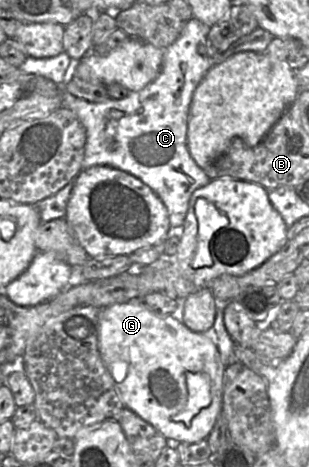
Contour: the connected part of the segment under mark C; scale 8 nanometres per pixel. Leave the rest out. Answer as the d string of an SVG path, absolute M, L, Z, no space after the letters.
M194 17L186 21L180 36L163 49L163 63L158 76L142 90L130 92L121 100L110 98L106 102L90 103L66 92L65 86L73 78L73 64L80 60L73 60L65 51L51 58L28 56L25 62L18 67L23 73L40 75L63 87L62 107L73 111L86 129L82 169L104 165L120 169L139 178L158 195L166 206L172 228L183 226L192 193L211 181L204 169L196 164L187 147L189 111L194 90L213 65L226 60L235 53L235 48L230 47L221 55L201 56L198 53L198 45L206 39L209 30L208 25Z

